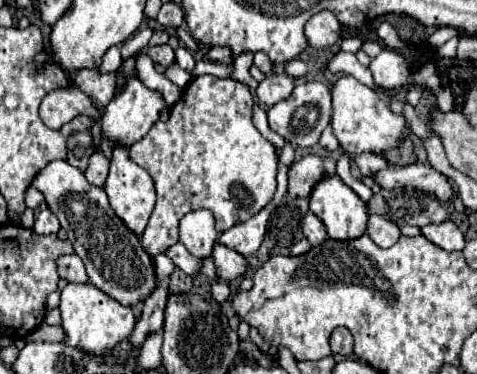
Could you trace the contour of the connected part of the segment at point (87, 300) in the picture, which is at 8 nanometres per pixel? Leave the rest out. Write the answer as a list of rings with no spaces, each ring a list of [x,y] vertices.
[[[85,282],[85,284],[67,284],[61,290],[61,326],[65,328],[65,344],[79,348],[89,354],[107,354],[111,352],[119,342],[123,342],[135,326],[133,310],[131,306],[117,304],[109,294],[101,292],[97,286]]]

